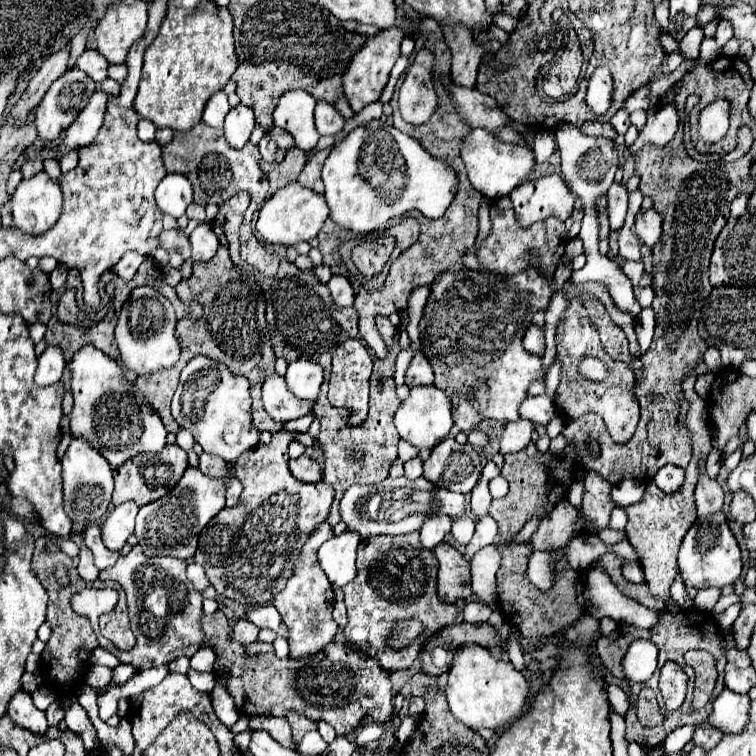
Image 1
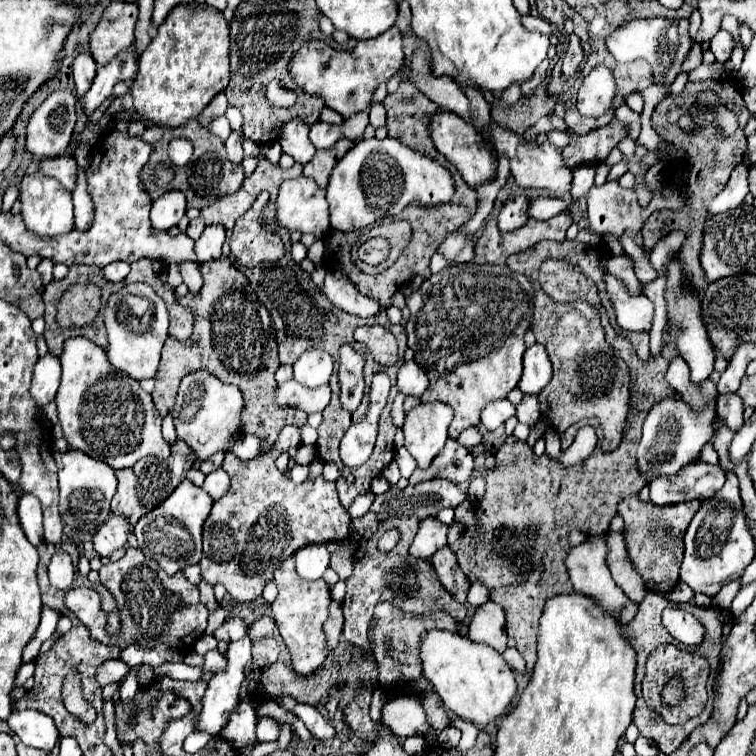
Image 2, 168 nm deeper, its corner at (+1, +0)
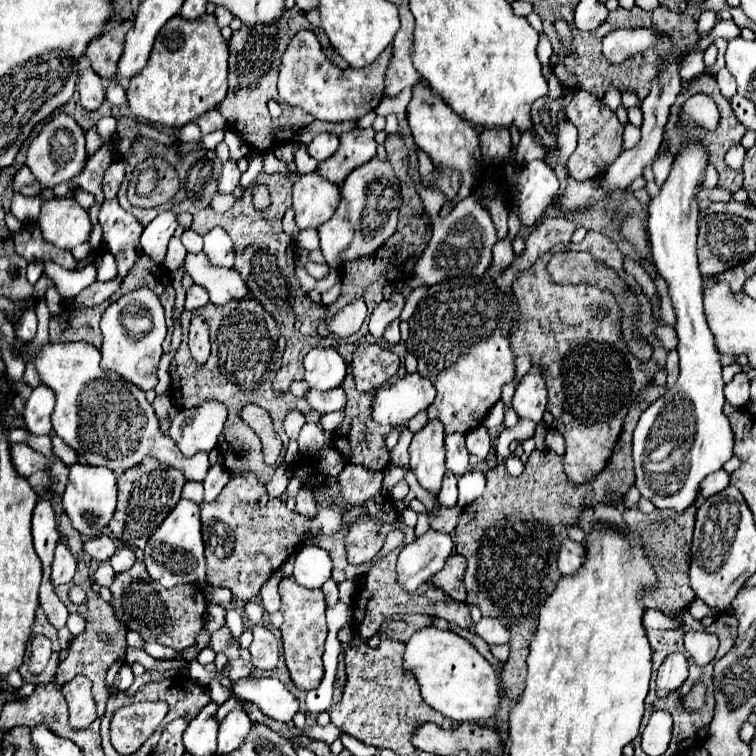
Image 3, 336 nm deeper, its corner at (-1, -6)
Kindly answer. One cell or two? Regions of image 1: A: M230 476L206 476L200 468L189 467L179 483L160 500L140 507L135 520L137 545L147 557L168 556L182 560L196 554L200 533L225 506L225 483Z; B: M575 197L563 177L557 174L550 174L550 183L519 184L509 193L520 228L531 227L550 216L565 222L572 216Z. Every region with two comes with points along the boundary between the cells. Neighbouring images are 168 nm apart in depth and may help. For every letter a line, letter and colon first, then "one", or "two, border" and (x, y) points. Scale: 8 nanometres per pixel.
A: one
B: one

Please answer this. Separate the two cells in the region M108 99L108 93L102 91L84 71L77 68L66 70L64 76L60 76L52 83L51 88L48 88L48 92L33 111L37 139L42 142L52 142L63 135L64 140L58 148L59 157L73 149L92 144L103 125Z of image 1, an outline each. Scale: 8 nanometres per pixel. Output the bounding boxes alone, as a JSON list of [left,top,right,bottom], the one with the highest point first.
[[34,68,98,142],[58,87,108,157]]

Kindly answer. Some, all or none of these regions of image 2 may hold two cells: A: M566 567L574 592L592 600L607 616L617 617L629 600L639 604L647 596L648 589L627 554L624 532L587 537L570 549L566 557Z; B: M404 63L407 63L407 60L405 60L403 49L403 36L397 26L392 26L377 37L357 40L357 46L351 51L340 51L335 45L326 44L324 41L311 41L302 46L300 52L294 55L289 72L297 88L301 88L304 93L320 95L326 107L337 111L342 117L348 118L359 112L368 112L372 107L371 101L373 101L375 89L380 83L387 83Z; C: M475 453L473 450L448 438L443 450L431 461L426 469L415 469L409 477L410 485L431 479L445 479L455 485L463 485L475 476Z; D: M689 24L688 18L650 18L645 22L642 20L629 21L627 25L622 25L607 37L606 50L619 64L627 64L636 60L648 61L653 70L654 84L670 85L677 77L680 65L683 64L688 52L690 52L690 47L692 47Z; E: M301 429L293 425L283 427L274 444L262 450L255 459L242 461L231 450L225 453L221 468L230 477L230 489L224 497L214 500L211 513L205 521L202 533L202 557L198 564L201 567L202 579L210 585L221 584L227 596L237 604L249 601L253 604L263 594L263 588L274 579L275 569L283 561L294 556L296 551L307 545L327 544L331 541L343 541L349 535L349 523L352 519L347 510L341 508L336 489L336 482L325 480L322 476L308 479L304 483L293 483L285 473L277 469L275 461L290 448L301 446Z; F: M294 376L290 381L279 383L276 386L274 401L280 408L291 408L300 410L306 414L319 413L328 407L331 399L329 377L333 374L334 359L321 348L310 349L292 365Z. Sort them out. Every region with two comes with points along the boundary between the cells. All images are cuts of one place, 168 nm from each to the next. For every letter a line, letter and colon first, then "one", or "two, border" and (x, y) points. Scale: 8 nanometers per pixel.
A: two, border (605, 536), (608, 547), (606, 563), (614, 582), (629, 599)
B: one
C: one
D: one
E: one
F: two, border (292, 378), (307, 387), (327, 384)

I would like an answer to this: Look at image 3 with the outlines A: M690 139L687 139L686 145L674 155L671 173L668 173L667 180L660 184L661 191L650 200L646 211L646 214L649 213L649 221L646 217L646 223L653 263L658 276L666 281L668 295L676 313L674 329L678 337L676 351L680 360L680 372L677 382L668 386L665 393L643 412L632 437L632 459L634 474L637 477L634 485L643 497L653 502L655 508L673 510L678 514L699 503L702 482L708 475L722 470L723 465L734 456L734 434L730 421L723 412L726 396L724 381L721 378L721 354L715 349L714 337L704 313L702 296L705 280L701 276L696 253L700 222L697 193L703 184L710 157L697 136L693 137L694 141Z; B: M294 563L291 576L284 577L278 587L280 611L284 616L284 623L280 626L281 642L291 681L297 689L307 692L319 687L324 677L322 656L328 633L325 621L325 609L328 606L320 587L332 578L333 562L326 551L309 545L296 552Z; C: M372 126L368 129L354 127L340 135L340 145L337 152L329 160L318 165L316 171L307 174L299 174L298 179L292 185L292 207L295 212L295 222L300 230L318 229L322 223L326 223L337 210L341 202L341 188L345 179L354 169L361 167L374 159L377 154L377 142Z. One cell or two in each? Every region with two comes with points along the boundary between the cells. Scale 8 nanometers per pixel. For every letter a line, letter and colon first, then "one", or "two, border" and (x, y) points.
A: one
B: two, border (291, 576), (303, 586), (319, 588)
C: two, border (316, 171), (328, 179), (339, 186)

